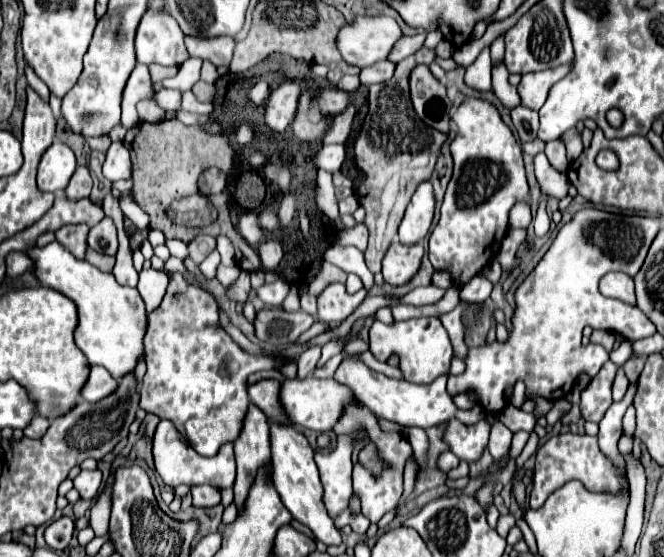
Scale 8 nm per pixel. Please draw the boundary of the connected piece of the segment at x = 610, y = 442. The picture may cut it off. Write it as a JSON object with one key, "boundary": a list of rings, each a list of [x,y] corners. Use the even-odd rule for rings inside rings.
{"boundary":[[[637,381],[629,383],[629,389],[627,389],[625,397],[623,397],[619,403],[613,403],[613,405],[607,409],[605,417],[599,421],[599,435],[597,435],[597,437],[599,437],[599,447],[605,451],[607,459],[613,461],[613,467],[617,467],[617,471],[619,471],[621,475],[625,475],[627,469],[625,469],[625,459],[623,459],[623,455],[621,455],[619,449],[617,449],[617,441],[619,441],[619,437],[623,435],[621,417],[623,417],[625,409],[633,403],[635,391],[637,391]]]}

